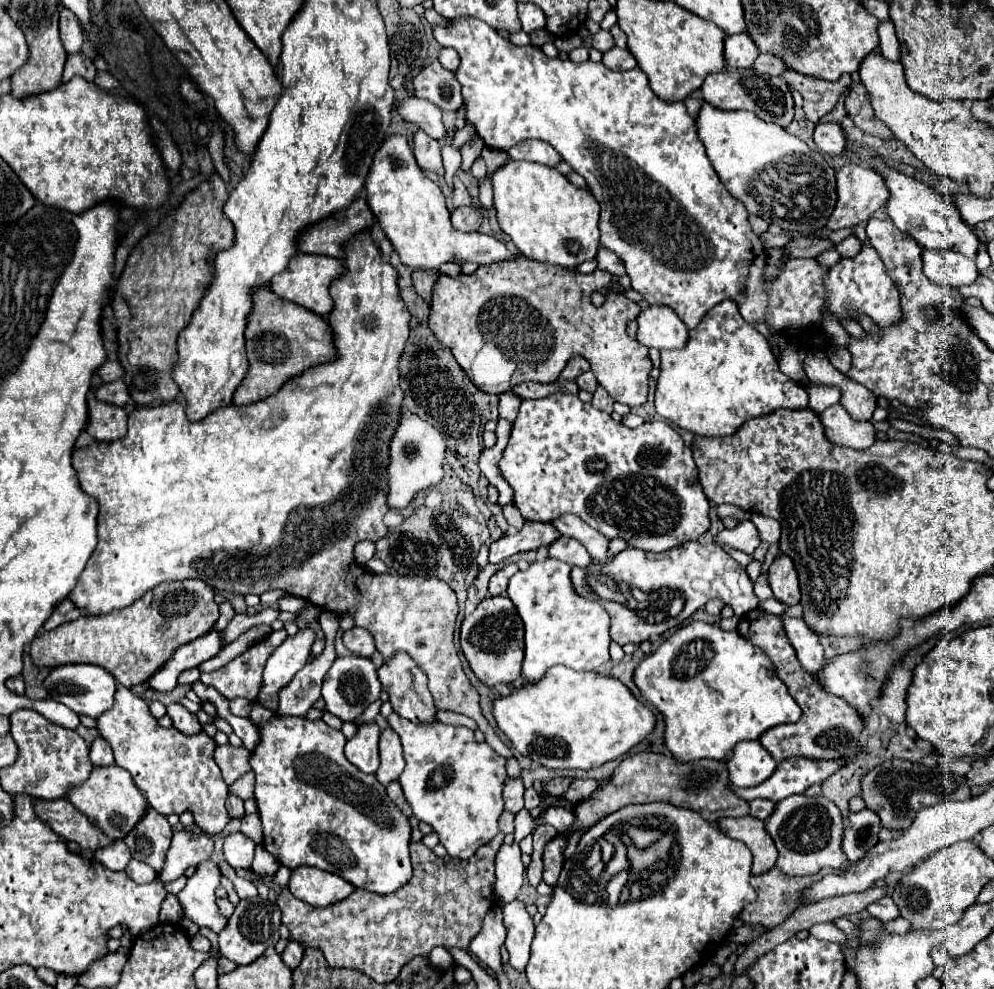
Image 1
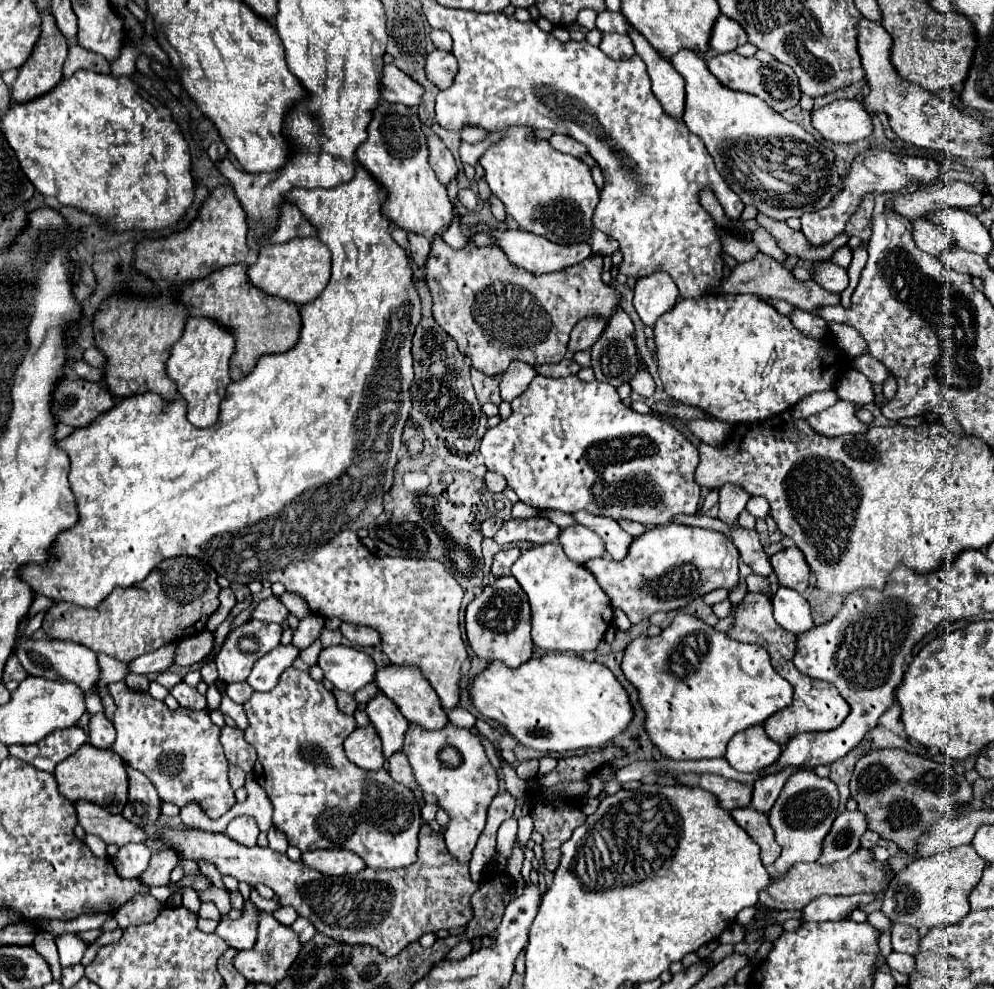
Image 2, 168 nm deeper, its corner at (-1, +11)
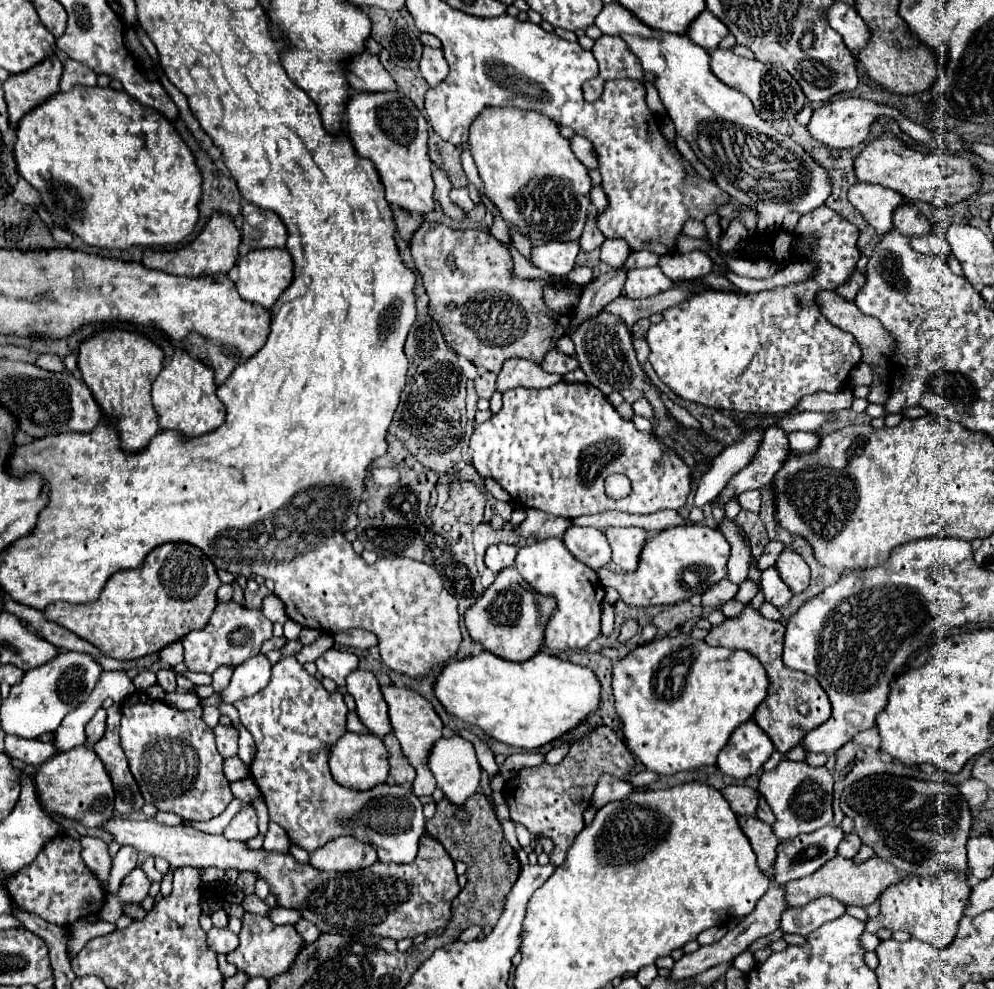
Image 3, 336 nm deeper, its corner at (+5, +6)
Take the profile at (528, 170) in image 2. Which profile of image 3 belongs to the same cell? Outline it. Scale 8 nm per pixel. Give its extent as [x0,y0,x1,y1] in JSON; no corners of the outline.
[470,108,590,242]

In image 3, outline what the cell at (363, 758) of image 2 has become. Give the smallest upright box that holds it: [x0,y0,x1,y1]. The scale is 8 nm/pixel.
[330,732,388,790]

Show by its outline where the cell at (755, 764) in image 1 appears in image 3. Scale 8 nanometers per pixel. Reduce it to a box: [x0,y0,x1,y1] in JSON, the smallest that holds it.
[718,720,774,778]

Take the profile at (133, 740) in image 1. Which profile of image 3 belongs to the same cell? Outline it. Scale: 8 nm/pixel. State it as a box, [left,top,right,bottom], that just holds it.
[120,692,230,822]

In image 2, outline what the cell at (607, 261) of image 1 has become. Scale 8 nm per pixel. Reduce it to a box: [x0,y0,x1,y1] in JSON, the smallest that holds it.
[590,229,618,255]

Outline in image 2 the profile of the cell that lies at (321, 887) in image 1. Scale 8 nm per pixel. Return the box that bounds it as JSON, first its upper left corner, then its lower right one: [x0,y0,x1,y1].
[302,849,366,875]

